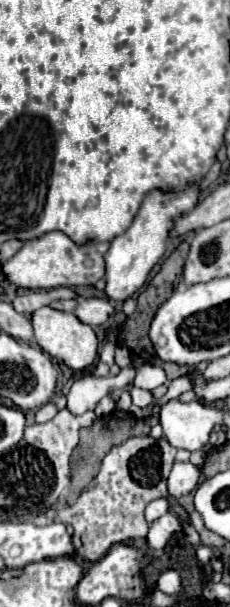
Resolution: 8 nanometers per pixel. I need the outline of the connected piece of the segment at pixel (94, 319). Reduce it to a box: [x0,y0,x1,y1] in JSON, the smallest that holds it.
[74,298,114,326]

